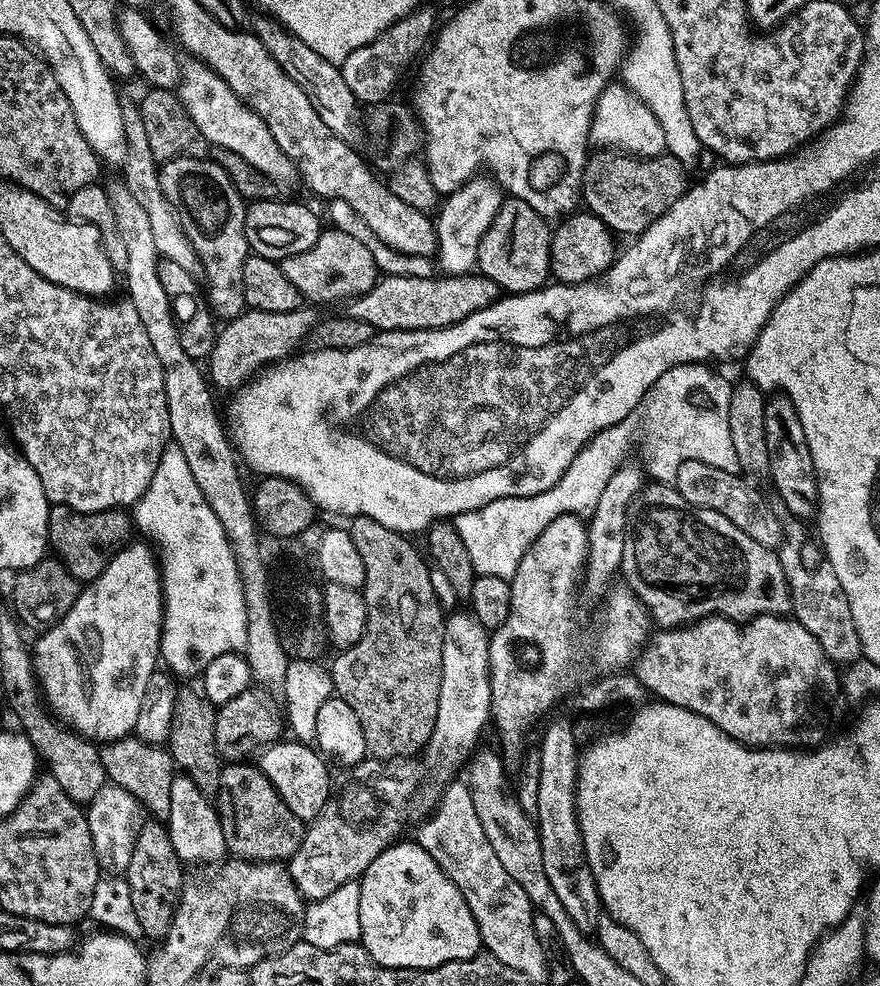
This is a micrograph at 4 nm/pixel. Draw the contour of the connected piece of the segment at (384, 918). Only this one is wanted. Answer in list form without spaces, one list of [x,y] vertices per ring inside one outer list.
[[[403,840],[382,850],[382,854],[366,866],[359,879],[362,889],[362,898],[358,902],[359,943],[383,968],[437,968],[446,962],[469,960],[481,955],[478,922],[474,922],[474,914],[470,914],[470,906],[466,906],[466,898],[462,898],[462,890],[454,886],[452,879],[440,869],[434,858],[430,858],[430,854],[426,854],[422,845]]]

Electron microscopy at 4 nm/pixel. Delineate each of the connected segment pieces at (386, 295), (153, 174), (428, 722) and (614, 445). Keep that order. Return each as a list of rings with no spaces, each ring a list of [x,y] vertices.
[[[479,274],[431,275],[426,278],[385,275],[380,279],[373,283],[368,292],[347,301],[346,312],[362,322],[370,322],[372,329],[381,332],[449,328],[451,324],[462,322],[470,314],[496,303],[502,292],[493,280]]]
[[[127,109],[123,116],[127,138],[127,154],[120,170],[124,172],[124,188],[131,194],[138,206],[146,213],[149,219],[150,230],[153,233],[154,246],[157,247],[161,259],[175,262],[179,267],[185,269],[186,274],[200,278],[204,275],[204,267],[201,259],[198,258],[193,244],[182,230],[181,220],[177,212],[170,205],[169,200],[161,190],[161,180],[159,172],[159,161],[156,161],[151,153],[150,142],[147,141],[146,126],[142,123],[139,109]]]
[[[365,516],[351,517],[347,525],[350,538],[354,538],[354,546],[358,548],[358,554],[362,554],[362,566],[366,566],[364,575],[363,594],[366,602],[366,630],[354,646],[343,649],[340,656],[333,664],[330,664],[330,675],[332,678],[332,691],[340,697],[350,710],[354,710],[354,715],[358,717],[358,722],[362,725],[362,734],[366,737],[368,756],[373,760],[399,760],[401,758],[412,758],[417,754],[423,744],[427,745],[434,734],[434,722],[438,722],[438,690],[442,686],[442,642],[444,641],[444,621],[446,619],[445,609],[440,609],[440,600],[436,597],[436,588],[432,585],[433,573],[430,571],[430,564],[427,559],[411,544],[409,537],[402,532],[390,530],[390,526],[382,526],[382,522],[374,522],[374,518]]]
[[[707,363],[679,364],[658,382],[646,395],[644,401],[636,407],[634,415],[623,417],[614,426],[602,430],[593,440],[584,445],[584,450],[576,455],[574,462],[562,474],[560,480],[555,481],[550,490],[542,490],[542,494],[534,494],[526,498],[498,498],[478,510],[470,510],[455,517],[454,523],[458,534],[462,534],[462,542],[466,542],[466,551],[470,554],[470,562],[474,570],[481,576],[493,576],[503,580],[512,581],[518,570],[518,562],[522,562],[522,554],[554,522],[559,516],[578,516],[581,518],[591,517],[594,506],[598,506],[598,497],[610,482],[614,470],[620,468],[629,457],[628,447],[632,444],[632,436],[640,439],[640,456],[642,467],[649,477],[658,484],[675,485],[678,466],[682,462],[706,462],[706,466],[718,466],[718,470],[726,470],[726,474],[737,474],[740,472],[738,466],[738,454],[734,454],[734,442],[730,439],[730,398],[732,397],[733,385],[728,384],[724,376],[711,372]]]

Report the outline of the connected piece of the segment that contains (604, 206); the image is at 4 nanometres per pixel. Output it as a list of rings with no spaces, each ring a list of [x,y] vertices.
[[[596,150],[584,164],[584,177],[580,183],[582,204],[593,212],[613,233],[639,234],[655,224],[657,218],[666,214],[674,202],[686,190],[686,169],[674,157],[633,156],[615,150]]]

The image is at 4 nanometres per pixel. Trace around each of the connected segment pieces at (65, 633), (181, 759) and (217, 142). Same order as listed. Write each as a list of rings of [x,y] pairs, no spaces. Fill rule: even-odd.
[[[136,543],[125,544],[112,555],[106,570],[81,587],[68,613],[57,624],[41,631],[36,644],[34,640],[32,664],[49,709],[93,742],[120,740],[135,733],[146,682],[158,670],[160,631],[164,628],[164,581],[153,545]]]
[[[181,687],[174,702],[174,718],[170,722],[170,734],[166,745],[172,763],[183,775],[188,776],[209,798],[220,790],[222,757],[216,745],[216,708],[199,691]]]
[[[207,66],[185,67],[182,72],[182,81],[178,86],[178,95],[184,108],[194,118],[194,126],[202,130],[209,145],[234,150],[234,154],[242,154],[250,166],[262,170],[267,176],[275,177],[276,167],[285,163],[286,157],[283,150],[274,142],[274,136],[262,118],[254,110],[250,110],[226,86],[226,82],[217,72]]]

